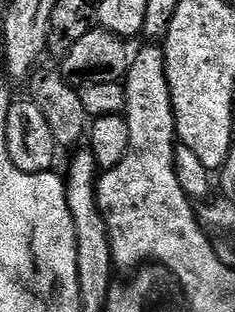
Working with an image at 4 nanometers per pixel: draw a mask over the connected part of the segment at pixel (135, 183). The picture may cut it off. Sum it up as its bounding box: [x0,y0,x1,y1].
[97,45,198,266]

